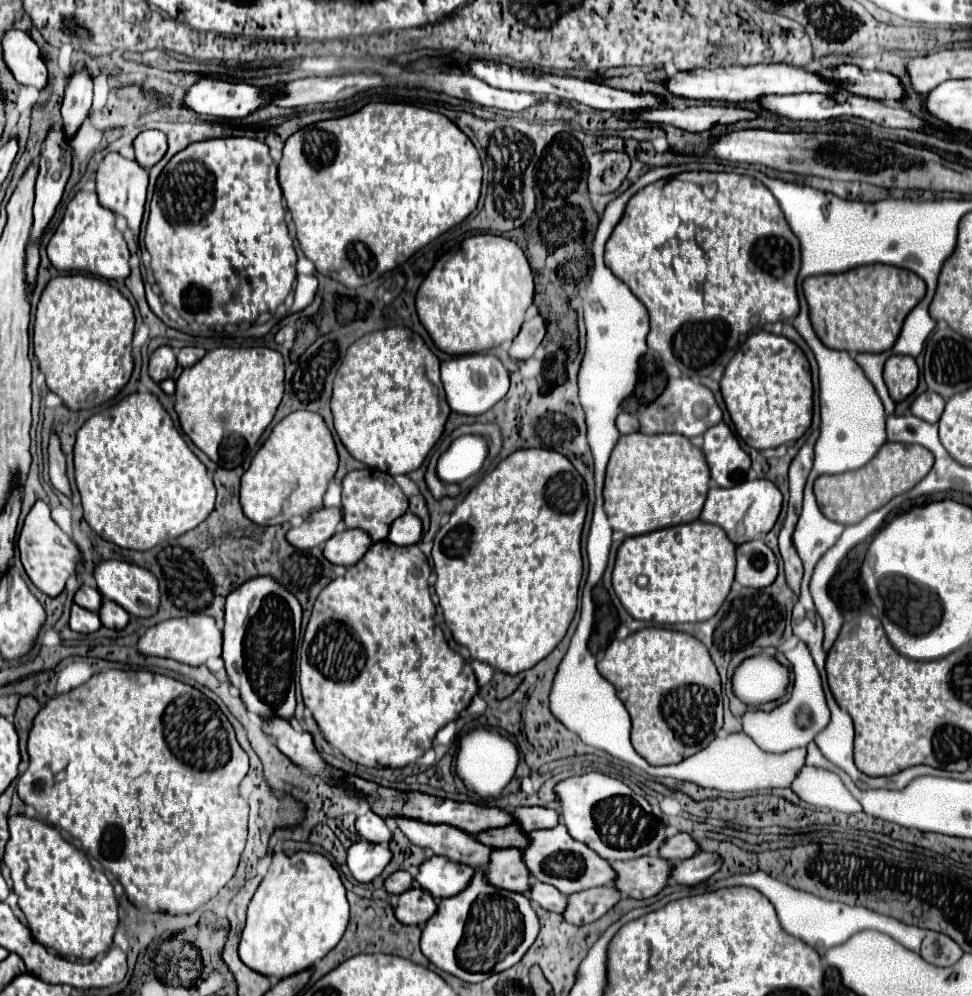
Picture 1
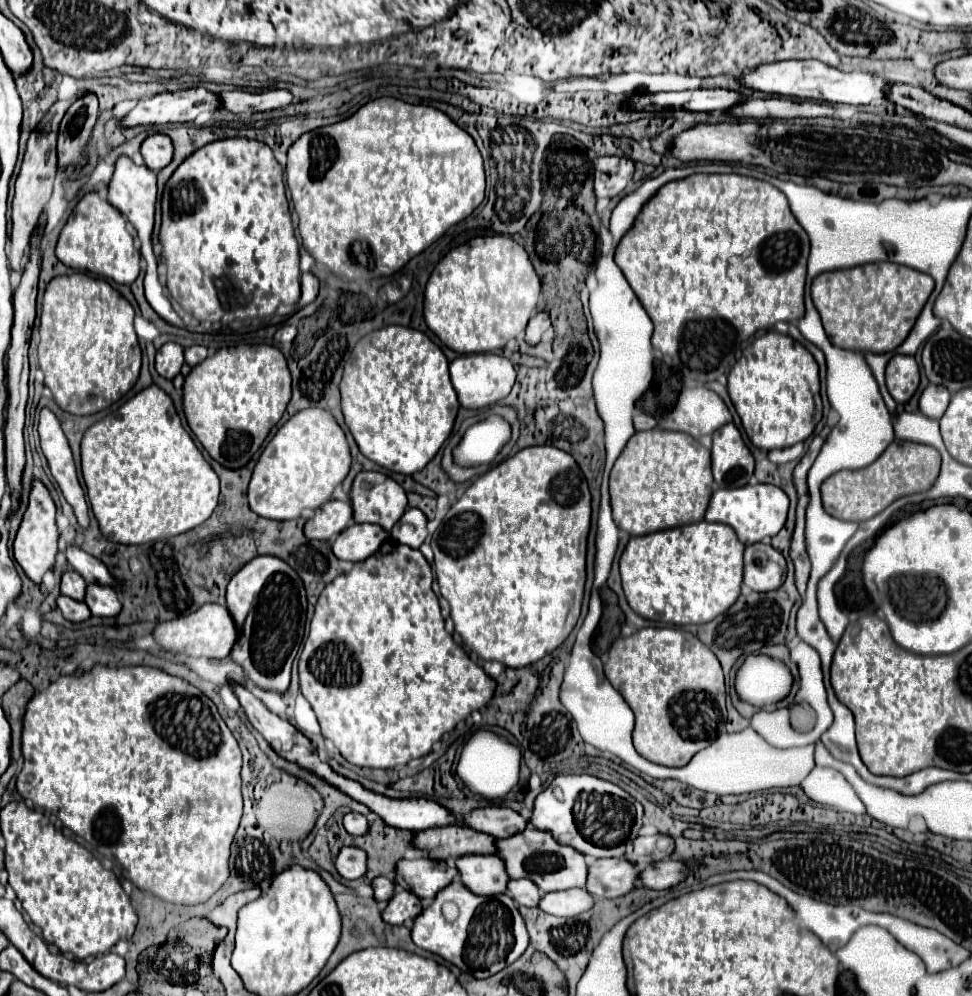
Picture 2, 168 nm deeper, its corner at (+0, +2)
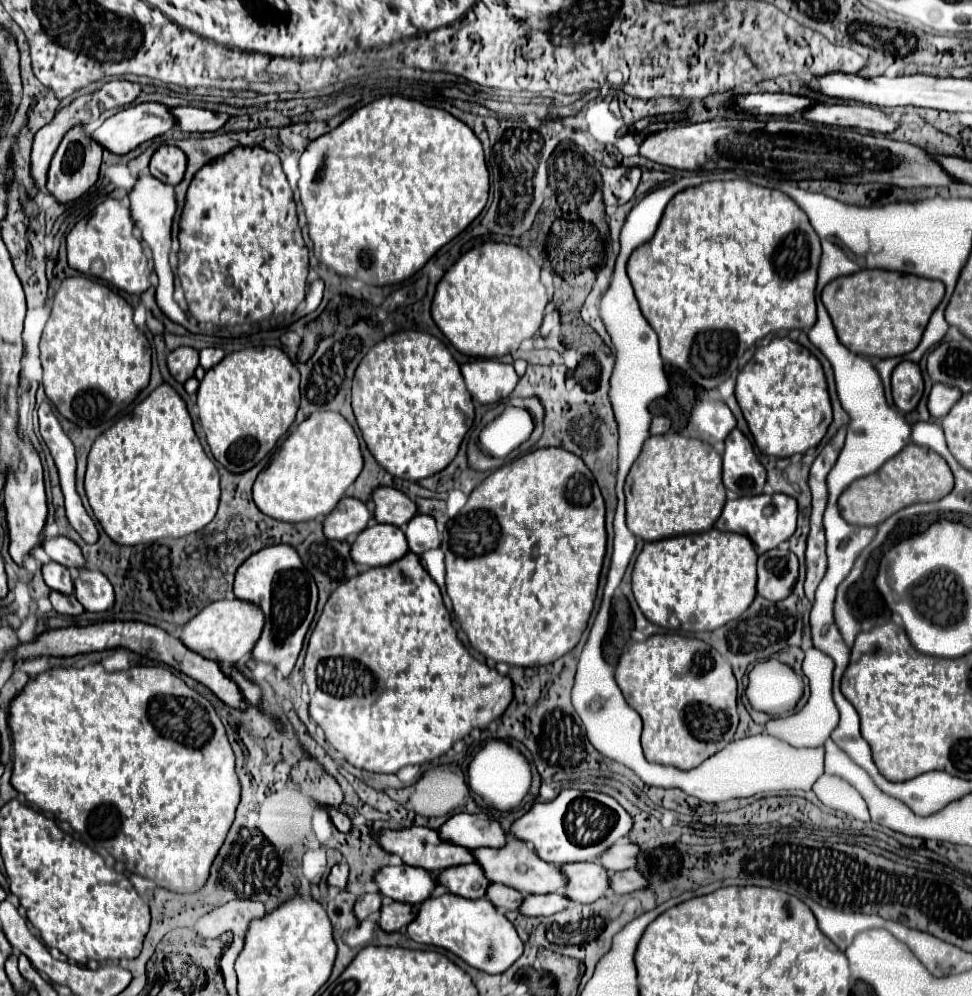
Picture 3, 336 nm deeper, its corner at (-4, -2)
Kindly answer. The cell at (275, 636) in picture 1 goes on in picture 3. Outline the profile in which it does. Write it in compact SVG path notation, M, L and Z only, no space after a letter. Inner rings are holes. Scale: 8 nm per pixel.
M281 543L265 547L253 553L235 575L235 597L243 601L257 603L265 613L263 633L253 649L253 657L257 661L273 663L283 677L291 673L299 651L303 647L303 639L309 631L309 625L315 617L317 607L317 585L313 575L303 567L303 561L295 547Z

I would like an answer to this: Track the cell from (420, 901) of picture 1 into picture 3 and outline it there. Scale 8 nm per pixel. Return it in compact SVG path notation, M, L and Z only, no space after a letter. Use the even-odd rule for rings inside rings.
M385 903L381 907L379 915L379 927L383 931L399 931L403 925L409 925L411 919L415 917L415 907L407 903Z

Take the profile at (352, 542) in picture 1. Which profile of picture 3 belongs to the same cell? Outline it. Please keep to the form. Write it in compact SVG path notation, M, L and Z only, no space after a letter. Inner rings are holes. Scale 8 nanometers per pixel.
M371 525L353 543L353 561L359 565L381 567L399 561L409 553L405 533L395 525Z

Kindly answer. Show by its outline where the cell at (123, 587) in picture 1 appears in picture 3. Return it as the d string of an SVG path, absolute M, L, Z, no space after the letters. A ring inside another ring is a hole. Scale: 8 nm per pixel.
M59 535L59 537L51 539L51 541L45 539L43 549L45 549L45 553L47 553L53 561L65 565L65 567L71 569L71 571L77 571L79 567L85 565L85 559L81 559L79 547L77 547L75 541L71 541L69 537Z

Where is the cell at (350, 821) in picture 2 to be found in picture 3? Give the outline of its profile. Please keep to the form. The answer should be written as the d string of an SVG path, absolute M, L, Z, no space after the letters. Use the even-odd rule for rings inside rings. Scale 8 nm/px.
M323 807L323 809L325 809L325 813L329 815L329 819L333 821L333 825L335 825L339 831L349 831L351 819L349 819L345 813L341 813L341 811L333 809L333 807Z

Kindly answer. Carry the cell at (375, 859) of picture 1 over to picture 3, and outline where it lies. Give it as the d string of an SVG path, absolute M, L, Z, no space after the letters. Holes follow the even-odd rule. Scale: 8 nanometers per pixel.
M345 861L333 865L329 877L327 877L327 885L333 885L337 889L345 889L347 885L347 875L349 875L349 869L345 867Z

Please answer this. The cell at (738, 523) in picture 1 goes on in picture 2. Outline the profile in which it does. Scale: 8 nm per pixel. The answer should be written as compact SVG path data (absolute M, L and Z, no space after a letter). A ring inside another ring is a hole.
M757 483L757 485L743 485L735 489L717 489L711 495L705 521L715 521L715 523L725 523L733 527L737 533L739 541L743 545L751 545L761 541L763 537L773 537L781 531L785 525L789 511L789 497L777 487L769 483Z

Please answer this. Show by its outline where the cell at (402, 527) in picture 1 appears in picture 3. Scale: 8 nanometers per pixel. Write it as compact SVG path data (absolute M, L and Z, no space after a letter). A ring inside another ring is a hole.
M415 515L409 521L405 535L409 541L409 549L417 555L423 555L425 551L441 545L441 535L435 527L435 519L429 515Z

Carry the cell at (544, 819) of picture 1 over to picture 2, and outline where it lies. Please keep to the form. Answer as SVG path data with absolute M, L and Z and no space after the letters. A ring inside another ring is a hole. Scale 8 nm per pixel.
M485 807L475 809L469 819L465 819L465 825L475 831L485 831L487 835L493 835L497 839L511 837L515 833L521 833L527 827L529 819L521 817L517 811L507 807Z

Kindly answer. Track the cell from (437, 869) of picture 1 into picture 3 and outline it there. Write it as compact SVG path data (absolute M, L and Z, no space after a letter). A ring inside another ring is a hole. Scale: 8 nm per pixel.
M381 867L373 877L377 891L399 903L419 905L429 897L431 889L437 885L435 877L419 867Z

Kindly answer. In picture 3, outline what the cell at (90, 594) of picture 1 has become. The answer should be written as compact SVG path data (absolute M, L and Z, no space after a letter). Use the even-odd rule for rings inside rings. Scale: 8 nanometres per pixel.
M49 561L49 563L43 565L41 573L43 573L45 583L47 583L51 589L61 591L61 593L65 593L65 595L71 595L71 593L73 593L73 577L71 577L69 569L63 567L61 563Z

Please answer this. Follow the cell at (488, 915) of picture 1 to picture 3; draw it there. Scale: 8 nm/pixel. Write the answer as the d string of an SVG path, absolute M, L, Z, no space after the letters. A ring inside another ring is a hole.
M445 893L437 899L425 899L419 907L417 917L409 923L407 933L413 941L443 947L461 957L471 967L491 975L509 969L523 953L523 941L519 939L515 927L507 921L503 913L487 903L485 897L465 899Z

